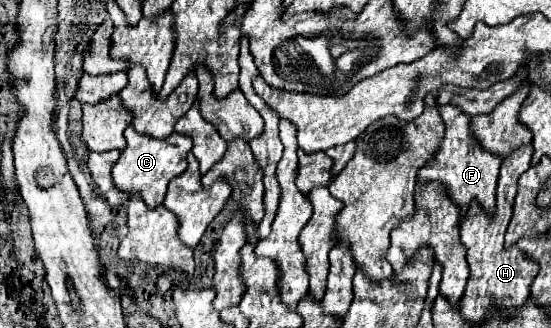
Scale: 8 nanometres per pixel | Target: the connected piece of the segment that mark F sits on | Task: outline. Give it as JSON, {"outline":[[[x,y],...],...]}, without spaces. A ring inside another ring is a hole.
{"outline":[[[444,104],[438,110],[446,124],[446,134],[438,150],[434,152],[434,158],[422,170],[418,170],[418,178],[444,182],[448,186],[450,198],[460,206],[462,214],[466,214],[472,198],[476,198],[482,204],[482,208],[488,214],[492,214],[496,206],[496,182],[498,182],[502,158],[492,158],[494,154],[486,154],[486,150],[482,150],[478,142],[474,142],[474,134],[470,134],[470,116],[462,108]]]}

